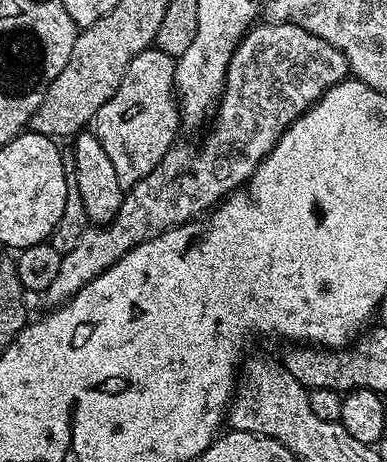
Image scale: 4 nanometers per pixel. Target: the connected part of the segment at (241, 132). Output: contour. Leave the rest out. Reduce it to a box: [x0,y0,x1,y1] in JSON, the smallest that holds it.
[43,21,350,307]

